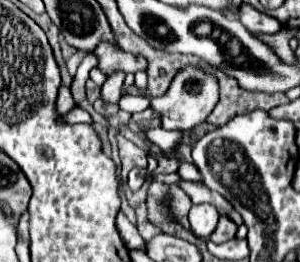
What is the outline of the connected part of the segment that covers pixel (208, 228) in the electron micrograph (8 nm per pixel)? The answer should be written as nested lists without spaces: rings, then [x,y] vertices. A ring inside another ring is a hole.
[[[193,205],[191,211],[189,211],[189,223],[191,223],[191,231],[197,235],[197,237],[203,237],[207,239],[215,227],[217,227],[217,221],[219,221],[219,213],[213,205]]]

